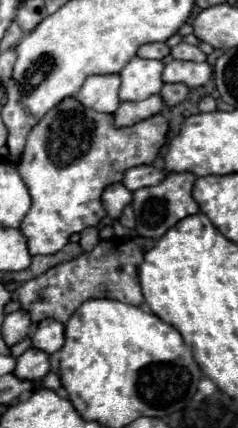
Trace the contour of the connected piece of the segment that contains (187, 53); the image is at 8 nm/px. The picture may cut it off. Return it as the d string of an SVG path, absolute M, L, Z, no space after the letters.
M178 43L176 47L172 47L172 57L174 59L180 59L180 61L206 61L206 55L194 47L194 45L188 45L188 43Z

